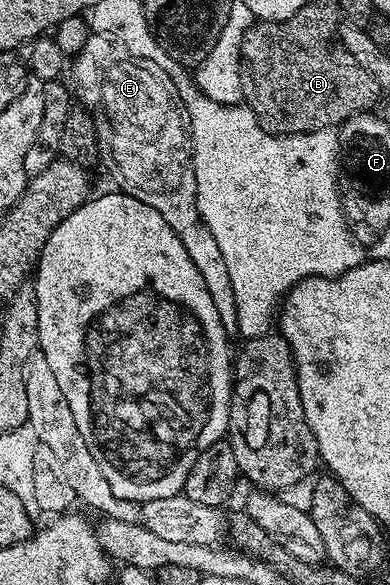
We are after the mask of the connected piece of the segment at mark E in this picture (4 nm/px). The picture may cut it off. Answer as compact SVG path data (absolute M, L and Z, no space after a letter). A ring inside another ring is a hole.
M94 34L88 35L85 46L81 46L73 64L74 95L93 118L102 159L107 159L115 167L115 180L123 187L120 189L138 203L144 204L148 210L161 214L164 225L170 228L177 238L181 238L181 246L185 246L189 258L193 258L193 266L197 266L201 278L205 278L205 286L213 297L213 306L217 306L217 314L221 314L221 326L225 326L228 334L238 333L237 298L234 297L233 281L229 278L225 257L217 246L217 238L209 234L195 201L197 178L191 157L191 129L173 78L165 70L161 70L157 62L129 54L129 50L125 50L125 46L121 46L119 40Z

